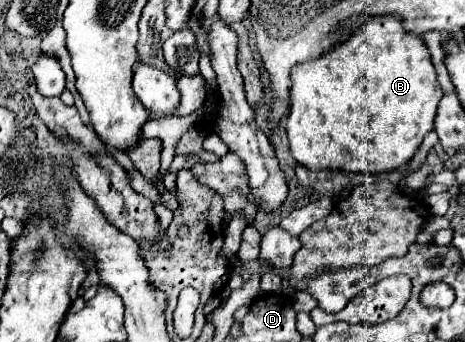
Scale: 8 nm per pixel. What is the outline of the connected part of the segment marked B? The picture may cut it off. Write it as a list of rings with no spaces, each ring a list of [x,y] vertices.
[[[354,17],[354,19],[348,19],[348,27],[352,29],[352,33],[344,41],[344,45],[334,47],[332,51],[328,51],[326,55],[314,59],[312,63],[298,65],[292,71],[292,99],[290,99],[292,107],[290,107],[288,125],[286,125],[292,157],[302,167],[306,167],[310,171],[336,169],[336,171],[350,171],[350,173],[364,173],[364,175],[378,175],[378,173],[398,171],[402,165],[406,165],[416,155],[416,151],[422,145],[424,137],[434,129],[436,107],[438,107],[438,101],[442,99],[444,91],[440,89],[440,85],[436,81],[436,71],[434,71],[434,65],[430,61],[430,53],[424,45],[422,37],[406,35],[404,27],[402,27],[402,23],[398,23],[398,19],[394,19],[394,17]]]

